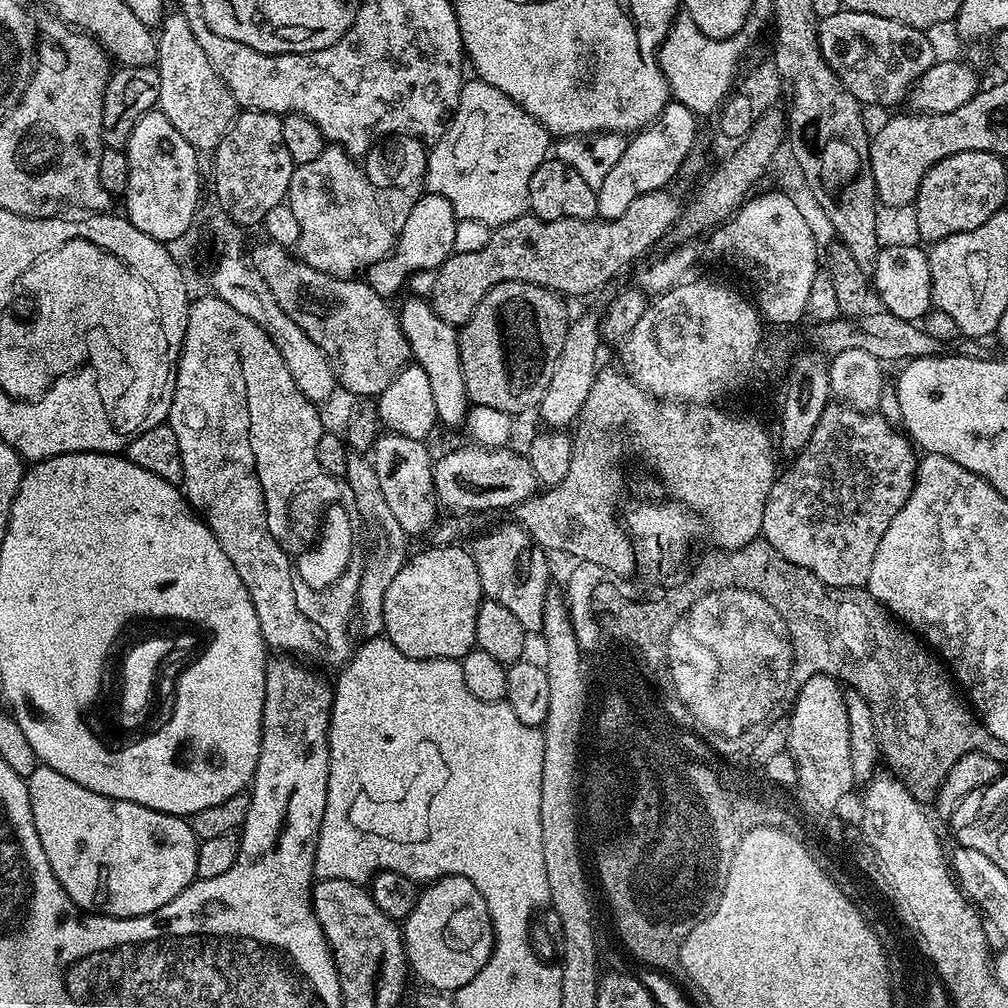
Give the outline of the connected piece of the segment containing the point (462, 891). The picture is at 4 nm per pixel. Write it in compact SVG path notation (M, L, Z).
M444 876L421 891L414 910L402 922L408 966L429 989L455 993L486 966L492 953L492 923L486 902L470 878Z

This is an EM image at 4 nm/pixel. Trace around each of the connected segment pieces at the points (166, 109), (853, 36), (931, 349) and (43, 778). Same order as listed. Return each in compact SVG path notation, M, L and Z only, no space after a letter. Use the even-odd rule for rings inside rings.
M178 10L169 11L158 29L154 67L160 74L158 111L170 118L170 126L174 126L190 146L201 153L211 153L235 120L238 105L222 78L218 78L214 66L210 66L210 58L206 58L202 46L198 46L190 22L186 22Z
M849 8L823 17L818 24L822 58L826 58L830 70L838 74L842 86L846 86L861 105L877 104L880 108L903 101L918 78L936 63L938 53L928 36L927 31L911 28L909 24Z
M877 310L868 316L856 318L837 318L829 324L816 324L815 347L824 354L835 354L842 350L857 348L866 350L866 354L874 354L881 362L888 360L900 360L907 362L917 360L919 356L942 356L945 355L946 346L938 342L938 338L930 338L926 330L916 322L894 318L894 314Z
M37 767L27 779L30 794L30 810L34 814L34 830L38 830L38 842L42 842L42 850L46 850L46 862L50 862L50 870L58 878L62 890L76 903L77 909L89 914L101 916L145 916L170 902L182 890L196 879L196 845L198 843L191 823L185 817L171 816L165 812L155 812L138 802L115 800L102 794L94 794L94 790L86 790L86 786L78 786L78 782L70 782L66 774L58 774L53 768Z

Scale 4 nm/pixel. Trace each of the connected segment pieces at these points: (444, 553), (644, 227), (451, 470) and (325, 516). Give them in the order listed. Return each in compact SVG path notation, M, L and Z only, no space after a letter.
M428 546L425 552L409 555L408 561L402 566L402 570L398 570L394 582L390 582L390 590L386 590L386 602L384 603L384 632L388 640L394 642L394 646L398 646L398 650L402 650L402 654L406 654L410 658L418 658L419 660L460 660L468 652L472 651L476 643L476 619L478 618L478 610L480 609L480 601L482 593L480 591L480 579L478 578L478 566L474 566L474 558L471 551L467 547L461 546Z
M672 190L647 192L634 202L630 202L626 214L617 220L579 220L578 218L562 218L561 220L540 220L531 214L514 218L508 224L501 224L491 233L488 243L482 250L460 253L455 251L435 269L436 281L430 297L432 308L442 318L451 324L462 326L474 314L478 302L486 298L495 284L507 280L521 280L537 284L543 288L551 288L553 292L568 296L588 296L599 290L603 284L608 284L627 264L632 264L651 244L671 233L682 213L682 203Z
M508 446L456 448L433 463L436 499L445 509L488 512L491 508L515 509L523 500L537 495L538 481L527 455L511 452Z
M208 294L205 300L193 299L188 306L186 334L178 349L180 361L174 364L174 379L170 384L172 401L170 402L167 424L174 430L174 438L178 438L178 450L182 454L182 470L184 482L182 491L185 500L192 505L193 512L207 524L214 538L222 546L226 558L230 558L230 566L238 570L238 578L242 578L242 586L246 586L246 594L250 594L250 602L254 602L254 614L258 614L258 626L264 635L264 643L269 649L277 648L280 654L310 656L316 661L330 664L334 668L347 663L354 650L354 642L348 634L352 632L355 619L358 584L366 559L362 550L360 536L364 520L358 514L357 502L353 491L343 477L331 476L318 466L318 441L308 440L308 432L292 432L292 420L296 420L296 404L288 400L292 392L288 392L288 375L278 348L271 338L258 324L250 321L243 314L226 302L219 300L214 294Z

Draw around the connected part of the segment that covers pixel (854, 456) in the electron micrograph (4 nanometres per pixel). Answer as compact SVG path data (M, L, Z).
M830 402L822 410L822 418L818 418L810 442L795 453L793 460L796 461L785 472L783 469L770 486L770 498L766 498L766 510L762 514L762 539L770 542L786 562L810 570L826 586L865 587L870 566L874 566L874 554L878 554L878 542L882 542L886 526L906 506L906 498L910 498L916 485L918 452L913 441L885 416Z

